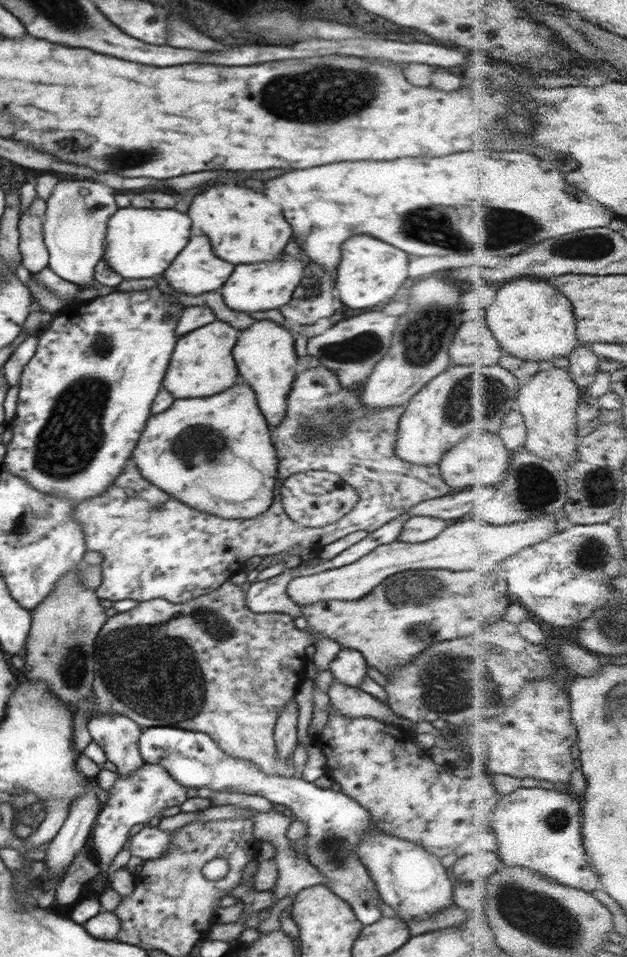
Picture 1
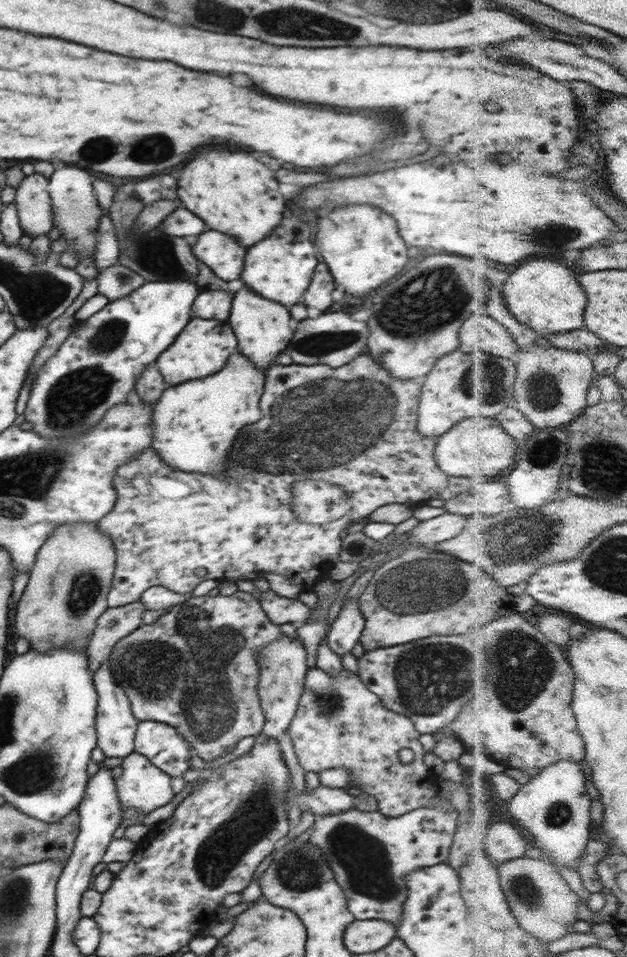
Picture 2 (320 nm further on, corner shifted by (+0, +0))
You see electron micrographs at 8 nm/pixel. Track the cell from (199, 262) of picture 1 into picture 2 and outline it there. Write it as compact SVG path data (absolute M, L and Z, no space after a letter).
M204 232L192 245L193 255L220 279L236 280L244 270L246 248L222 232Z

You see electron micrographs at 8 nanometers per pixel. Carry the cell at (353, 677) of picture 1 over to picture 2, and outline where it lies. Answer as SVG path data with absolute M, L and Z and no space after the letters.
M359 597L347 600L327 633L327 645L340 656L359 643L365 627L365 618L359 609Z

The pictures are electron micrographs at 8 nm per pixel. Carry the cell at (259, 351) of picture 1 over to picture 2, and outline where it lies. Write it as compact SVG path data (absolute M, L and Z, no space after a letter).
M246 286L234 294L228 322L236 334L239 353L247 356L262 372L275 364L274 360L279 353L286 352L294 336L293 319L288 310L278 302L264 300Z

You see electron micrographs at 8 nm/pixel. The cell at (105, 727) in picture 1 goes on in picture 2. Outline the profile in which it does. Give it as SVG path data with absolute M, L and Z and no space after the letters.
M110 658L104 661L93 674L93 681L98 693L97 719L95 722L97 748L102 750L105 757L124 760L126 756L134 753L134 739L139 721L131 711L131 704L124 689L113 680Z

